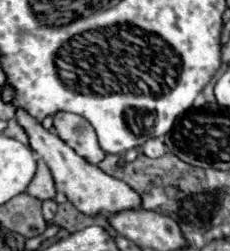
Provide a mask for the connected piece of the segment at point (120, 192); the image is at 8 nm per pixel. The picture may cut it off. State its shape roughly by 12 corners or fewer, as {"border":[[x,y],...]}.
{"border":[[17,111],[57,191],[85,215],[141,209],[141,195]]}

